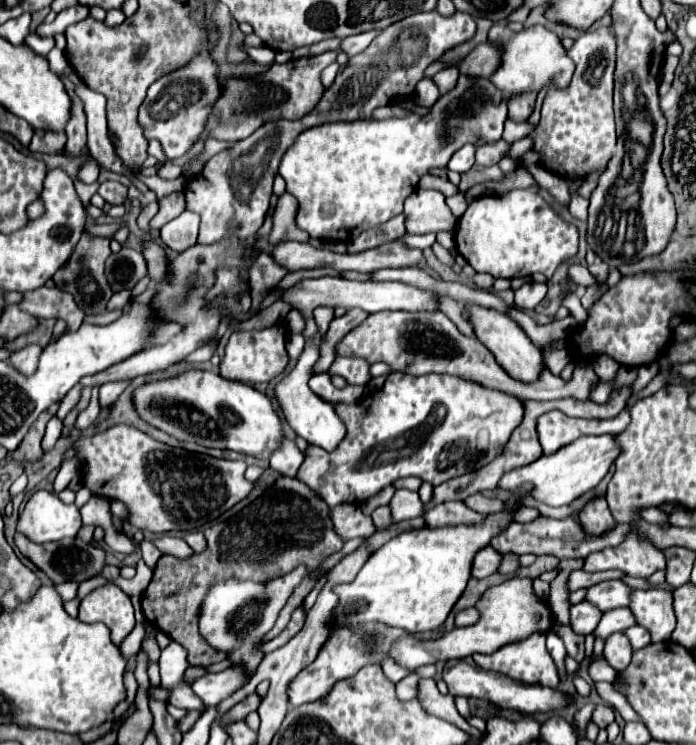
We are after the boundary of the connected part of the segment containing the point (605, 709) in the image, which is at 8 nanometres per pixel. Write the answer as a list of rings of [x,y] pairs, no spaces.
[[[598,705],[598,707],[594,709],[594,713],[592,713],[592,721],[594,721],[600,729],[608,727],[608,725],[614,721],[614,709],[608,707],[608,705]]]

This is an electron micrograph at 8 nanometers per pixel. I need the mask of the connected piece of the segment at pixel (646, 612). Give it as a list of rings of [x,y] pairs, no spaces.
[[[638,589],[630,597],[630,609],[638,619],[638,625],[646,627],[652,635],[652,643],[660,643],[670,639],[676,617],[672,607],[672,592],[661,589]]]

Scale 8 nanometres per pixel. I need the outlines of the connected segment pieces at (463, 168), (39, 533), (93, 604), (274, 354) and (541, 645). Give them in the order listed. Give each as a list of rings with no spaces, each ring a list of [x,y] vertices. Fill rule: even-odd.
[[[464,145],[462,149],[458,149],[448,161],[448,169],[456,173],[466,173],[474,165],[474,151],[474,145]]]
[[[36,491],[18,515],[16,531],[34,543],[76,537],[80,531],[80,511],[76,505],[62,503],[54,493]]]
[[[106,583],[82,599],[80,615],[82,623],[104,623],[112,631],[116,645],[134,629],[134,607],[130,597],[114,583]]]
[[[274,325],[262,331],[240,331],[230,335],[224,347],[224,357],[220,361],[220,375],[242,383],[268,383],[270,379],[280,375],[290,361],[284,349],[284,341],[286,341],[284,325]]]
[[[534,633],[524,641],[518,643],[510,643],[506,647],[500,647],[496,653],[492,655],[480,655],[474,653],[472,659],[476,661],[478,667],[486,669],[486,671],[496,671],[502,673],[514,681],[520,683],[530,683],[530,685],[542,685],[556,689],[560,683],[560,675],[558,675],[558,667],[554,663],[554,659],[550,657],[550,653],[546,651],[546,635],[544,633]]]

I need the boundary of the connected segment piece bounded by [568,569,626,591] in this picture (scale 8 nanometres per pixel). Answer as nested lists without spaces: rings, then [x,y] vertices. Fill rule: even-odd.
[[[578,569],[578,571],[574,571],[572,575],[570,575],[570,581],[568,581],[568,587],[570,587],[570,591],[576,591],[576,589],[582,589],[582,587],[592,587],[592,585],[596,585],[596,583],[602,583],[602,581],[608,581],[608,579],[622,579],[626,573],[622,573],[622,571],[616,571],[616,569],[612,569],[612,571],[600,571],[600,573],[586,573],[586,571],[582,571],[582,569]]]

